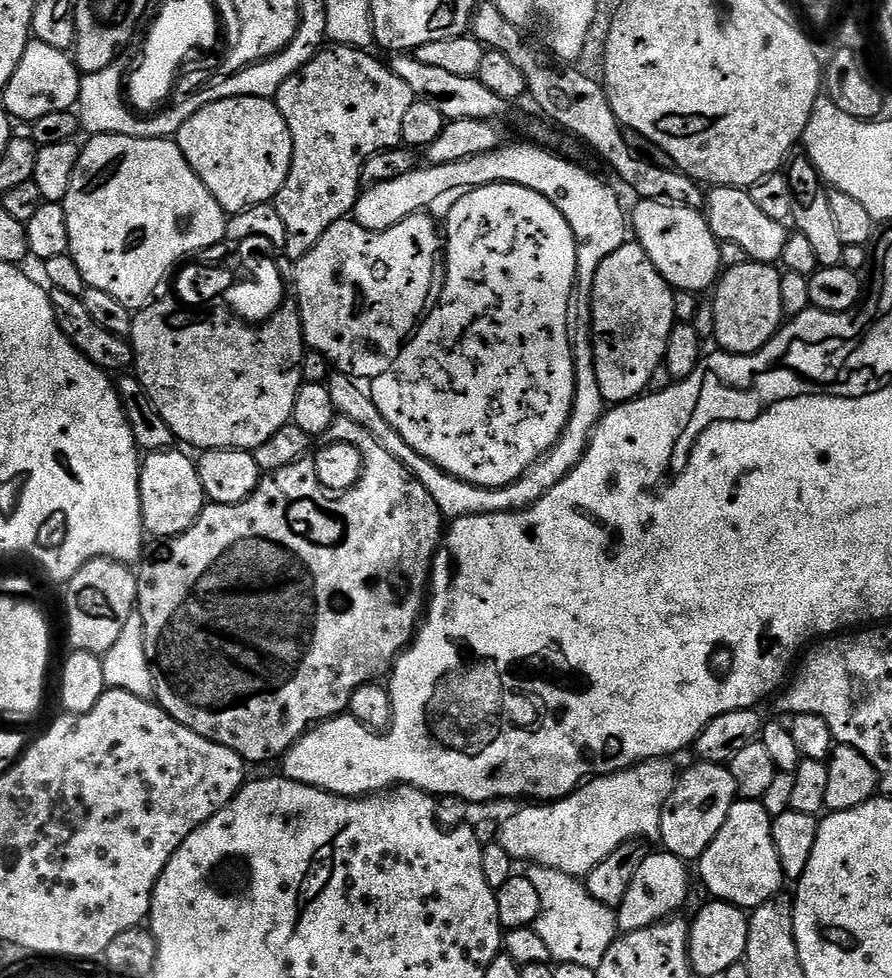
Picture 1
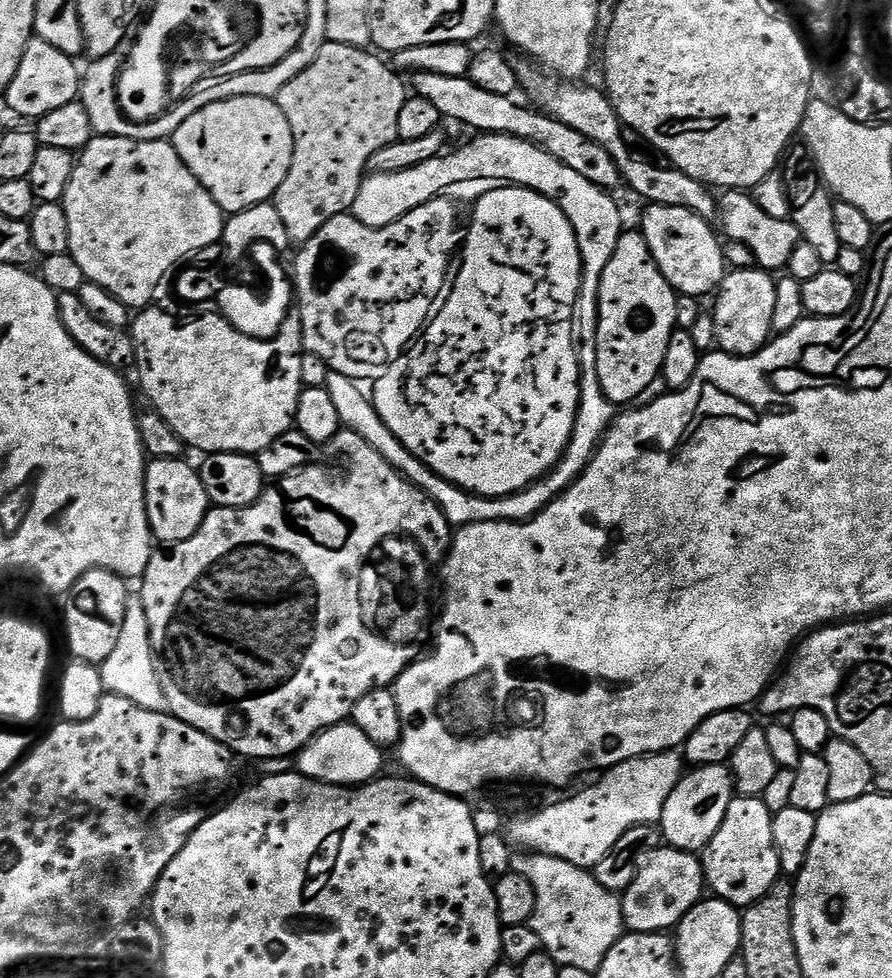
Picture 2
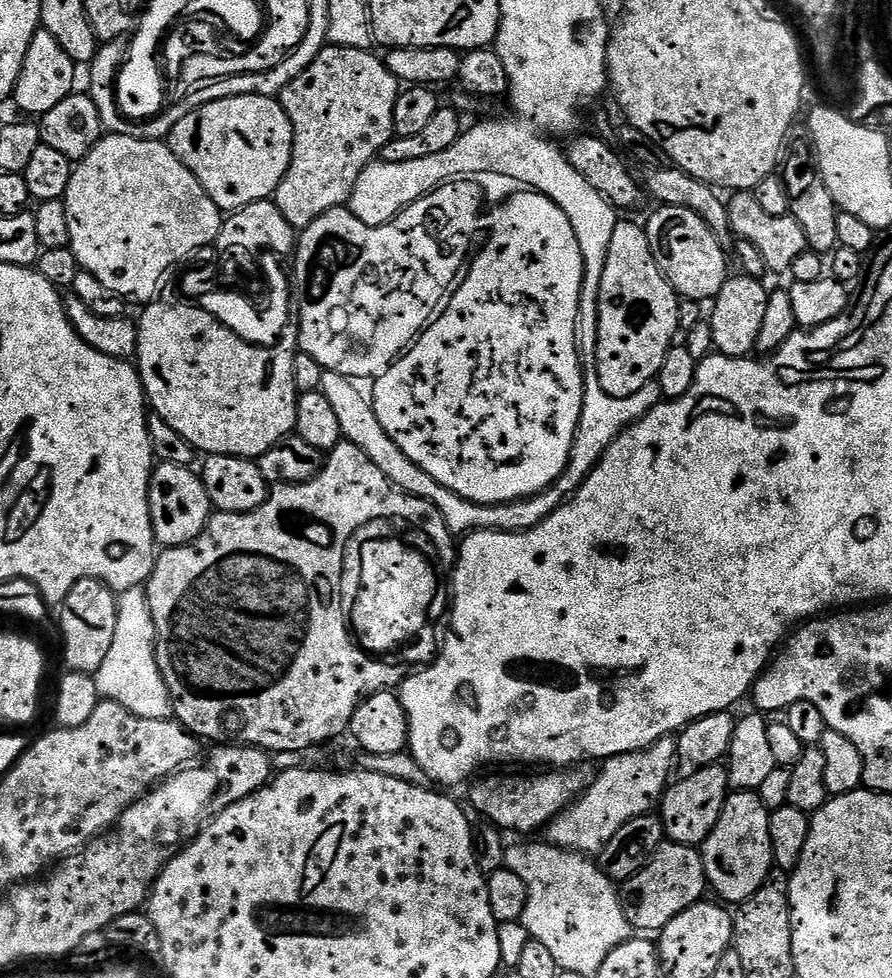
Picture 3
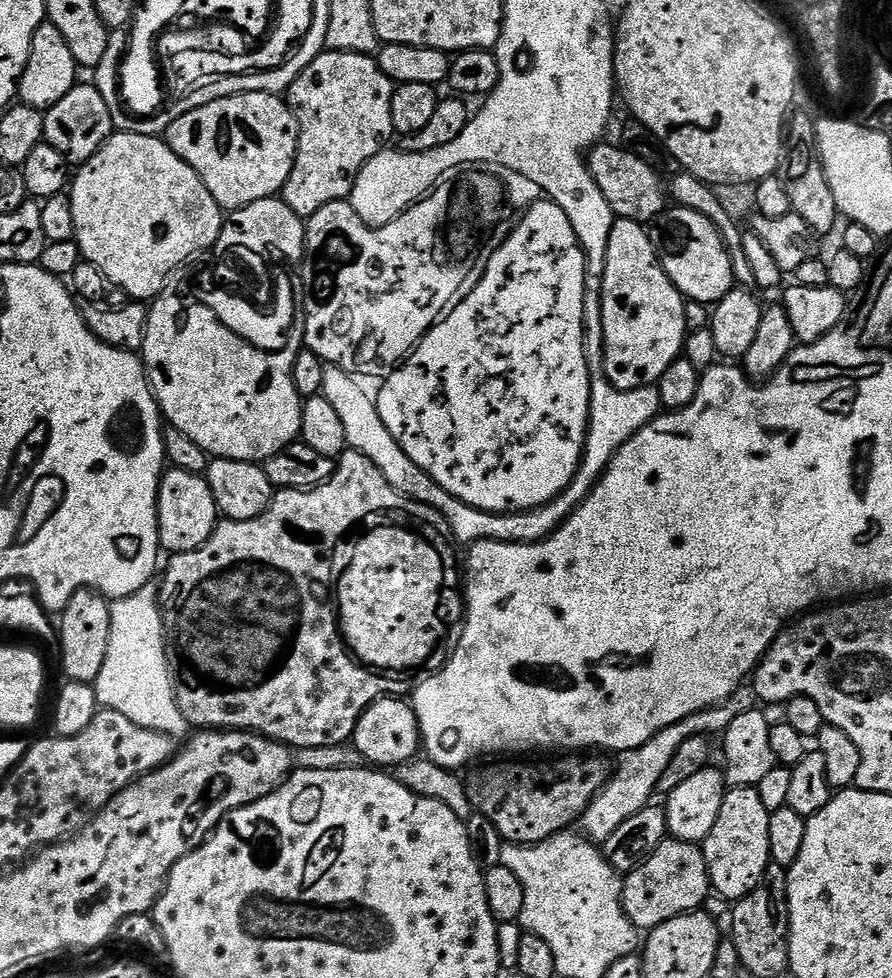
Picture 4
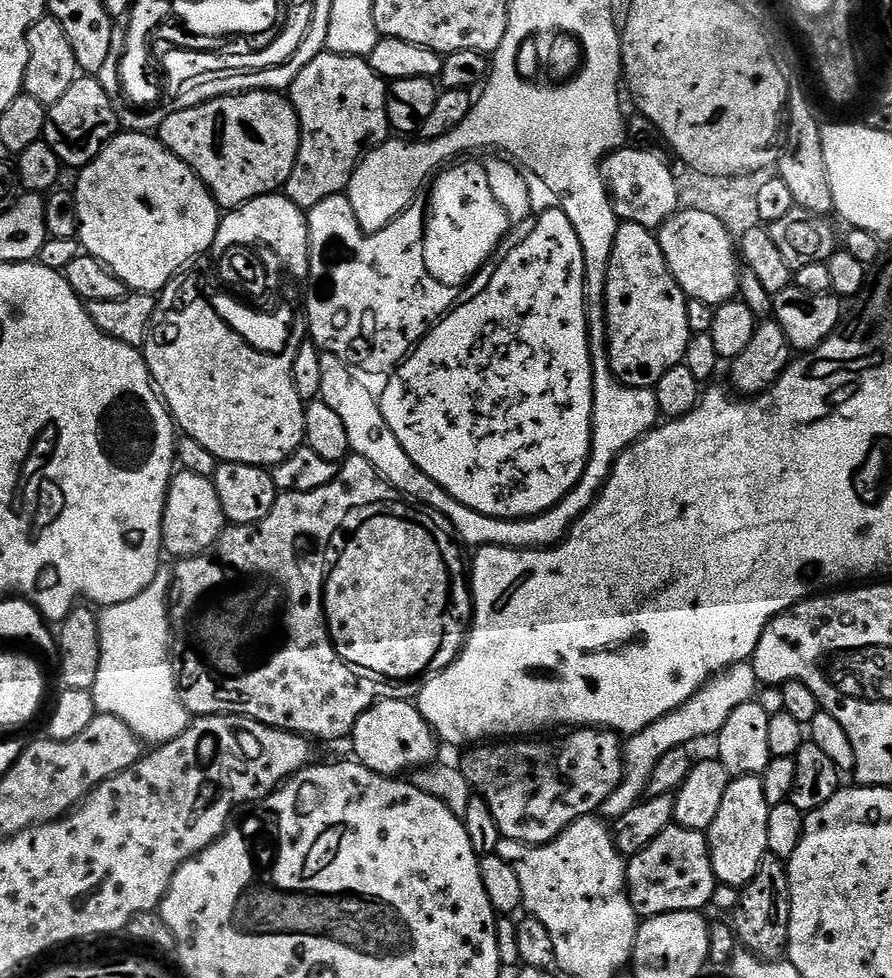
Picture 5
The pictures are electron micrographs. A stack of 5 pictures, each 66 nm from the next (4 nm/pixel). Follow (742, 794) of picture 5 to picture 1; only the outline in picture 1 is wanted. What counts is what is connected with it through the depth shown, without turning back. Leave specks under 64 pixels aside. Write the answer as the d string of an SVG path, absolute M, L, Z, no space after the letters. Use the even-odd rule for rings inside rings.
M740 798L730 806L722 830L718 830L714 842L700 855L698 867L709 897L724 900L736 908L751 910L778 895L786 881L778 862L778 850L774 850L772 817L761 801Z

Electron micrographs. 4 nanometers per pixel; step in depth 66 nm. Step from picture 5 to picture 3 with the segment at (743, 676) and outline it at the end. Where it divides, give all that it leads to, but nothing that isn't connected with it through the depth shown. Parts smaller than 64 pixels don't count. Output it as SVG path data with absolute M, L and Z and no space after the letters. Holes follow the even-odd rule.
M665 738L654 742L648 748L643 748L630 754L618 754L603 761L596 781L584 792L584 797L564 809L551 824L547 825L547 839L558 848L568 848L581 854L596 854L605 848L630 822L630 818L649 815L652 808L661 803L662 797L669 787L676 767L676 741Z

